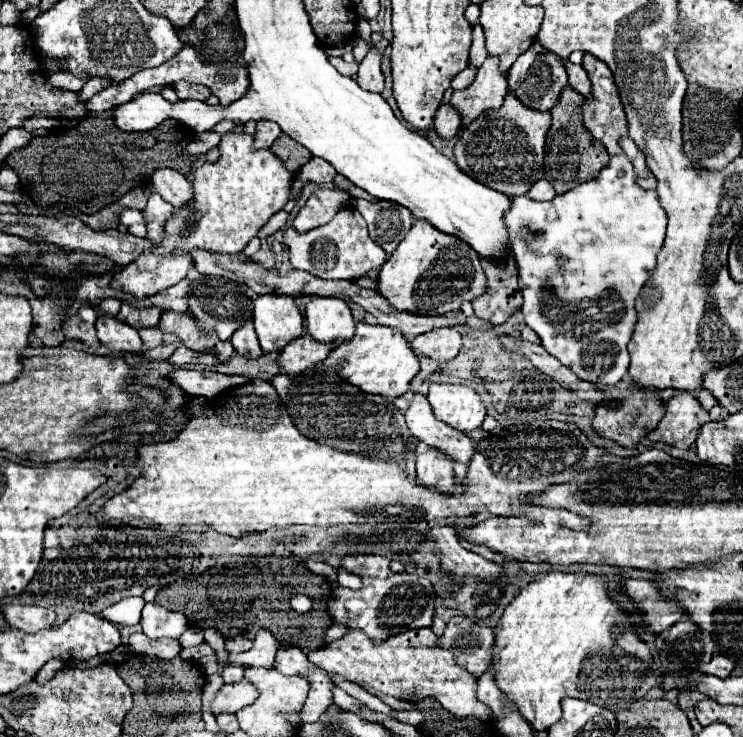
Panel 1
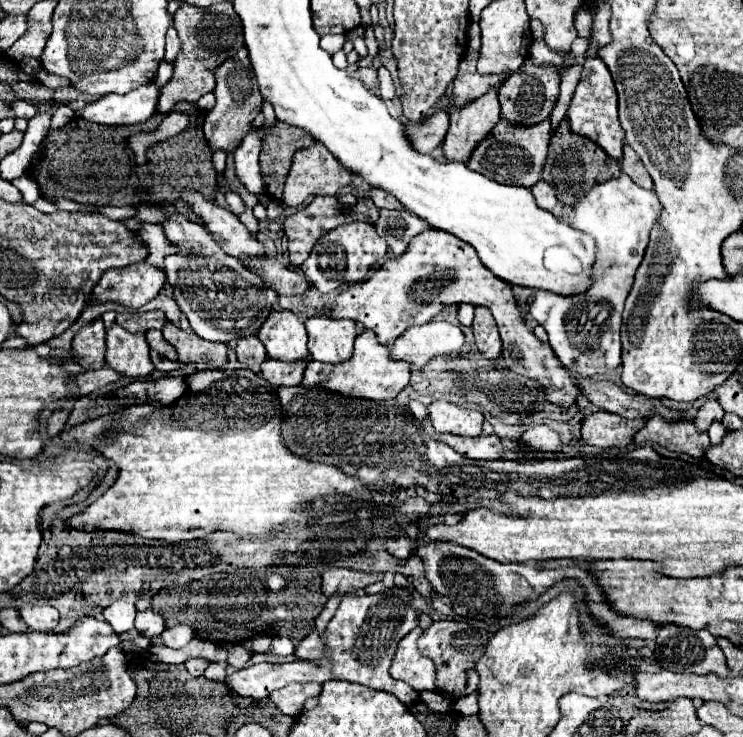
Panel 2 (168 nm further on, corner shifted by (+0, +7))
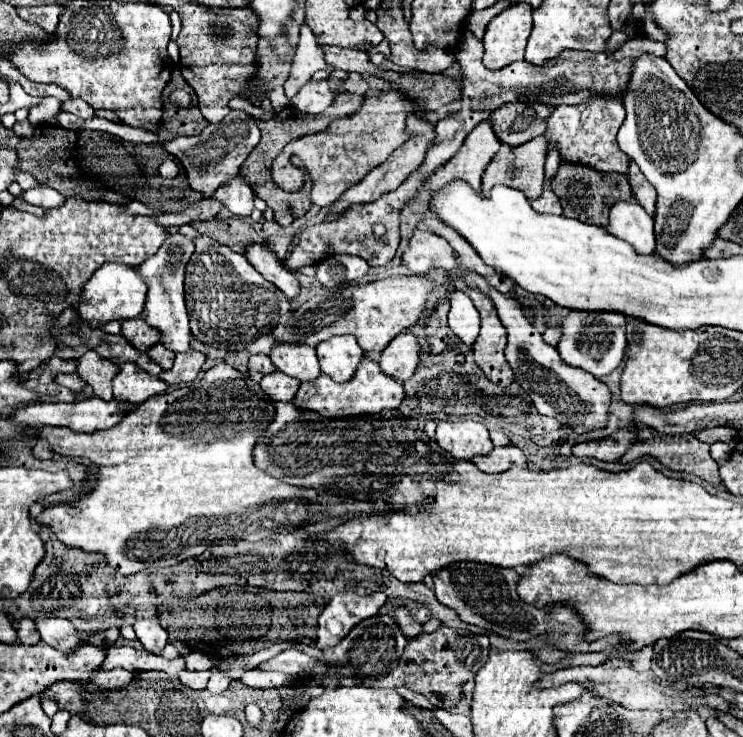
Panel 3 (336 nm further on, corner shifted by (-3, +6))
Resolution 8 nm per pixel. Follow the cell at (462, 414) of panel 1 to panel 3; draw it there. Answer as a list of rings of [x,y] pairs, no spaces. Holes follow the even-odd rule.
[[[466,419],[466,421],[436,421],[436,441],[438,445],[454,455],[456,459],[470,459],[472,455],[486,455],[492,449],[486,425]]]

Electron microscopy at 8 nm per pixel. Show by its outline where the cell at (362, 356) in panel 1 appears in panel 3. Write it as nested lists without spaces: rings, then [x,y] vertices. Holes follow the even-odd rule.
[[[364,355],[350,381],[336,383],[332,377],[322,373],[318,379],[300,385],[294,397],[294,403],[300,409],[318,411],[322,417],[332,419],[332,417],[350,417],[350,415],[374,415],[374,413],[380,413],[382,409],[396,409],[400,407],[404,393],[406,391],[396,377],[382,373],[378,363],[372,361],[368,355]]]

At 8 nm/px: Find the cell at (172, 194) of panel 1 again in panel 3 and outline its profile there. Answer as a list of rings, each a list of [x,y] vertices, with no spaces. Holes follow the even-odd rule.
[[[248,243],[244,255],[248,257],[250,265],[254,265],[254,269],[258,273],[262,273],[262,277],[266,277],[274,285],[278,285],[278,289],[282,289],[282,293],[286,293],[288,299],[298,295],[298,291],[300,291],[298,279],[280,263],[280,259],[268,249],[268,245]]]

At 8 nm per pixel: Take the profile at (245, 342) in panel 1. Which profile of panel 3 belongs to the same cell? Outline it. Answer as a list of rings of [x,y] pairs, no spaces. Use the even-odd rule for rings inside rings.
[[[262,353],[250,357],[250,361],[248,361],[248,369],[250,369],[250,375],[254,375],[254,373],[262,373],[262,375],[266,375],[266,373],[276,371],[274,363],[270,361],[270,357],[268,357],[268,355],[262,355]]]

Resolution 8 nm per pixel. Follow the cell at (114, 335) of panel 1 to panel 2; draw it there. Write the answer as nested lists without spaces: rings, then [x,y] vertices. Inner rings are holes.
[[[119,324],[107,332],[107,364],[125,378],[145,378],[155,366],[143,334],[131,334]]]

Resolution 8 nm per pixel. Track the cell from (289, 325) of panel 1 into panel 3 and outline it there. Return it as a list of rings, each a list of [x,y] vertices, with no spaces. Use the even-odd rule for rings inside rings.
[[[278,343],[272,347],[270,353],[272,363],[278,371],[296,377],[298,381],[312,381],[320,375],[316,349],[310,345],[298,345],[298,343]]]

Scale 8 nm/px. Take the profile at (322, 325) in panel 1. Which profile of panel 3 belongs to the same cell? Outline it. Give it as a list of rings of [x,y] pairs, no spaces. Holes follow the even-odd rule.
[[[336,335],[318,343],[318,361],[322,373],[334,381],[348,381],[358,367],[364,351],[354,335]]]

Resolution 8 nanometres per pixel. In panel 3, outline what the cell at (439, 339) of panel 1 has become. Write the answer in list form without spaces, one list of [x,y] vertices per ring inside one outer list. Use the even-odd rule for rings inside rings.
[[[402,333],[400,337],[394,337],[394,341],[390,341],[390,345],[382,351],[378,365],[386,375],[406,381],[416,373],[420,357],[422,347],[418,337],[414,337],[412,333]]]

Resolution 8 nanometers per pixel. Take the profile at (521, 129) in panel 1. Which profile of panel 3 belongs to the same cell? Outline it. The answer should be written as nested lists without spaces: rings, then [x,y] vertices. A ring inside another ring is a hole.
[[[544,135],[536,137],[534,141],[522,143],[518,147],[510,147],[510,145],[502,145],[500,151],[492,157],[492,161],[488,163],[484,175],[482,175],[482,191],[488,193],[492,189],[492,185],[508,185],[514,189],[520,189],[522,193],[526,193],[528,199],[540,197],[544,191],[544,161],[546,161],[546,151],[548,151],[548,141]]]

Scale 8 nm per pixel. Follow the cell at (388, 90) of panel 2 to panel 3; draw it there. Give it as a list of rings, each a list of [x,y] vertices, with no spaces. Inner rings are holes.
[[[410,113],[408,115],[408,123],[406,123],[406,133],[408,133],[408,141],[406,143],[402,143],[382,165],[378,165],[376,169],[372,169],[360,183],[356,183],[354,187],[350,187],[334,205],[332,205],[332,211],[330,211],[330,215],[332,217],[338,217],[344,209],[348,209],[352,203],[370,203],[370,201],[376,201],[378,197],[382,197],[382,195],[386,195],[386,193],[390,193],[390,191],[396,191],[400,185],[402,185],[402,181],[412,173],[412,171],[416,171],[420,165],[422,165],[422,161],[424,161],[424,157],[426,157],[426,151],[434,145],[434,139],[436,139],[436,131],[434,131],[434,125],[430,123],[430,121],[420,121],[418,117],[414,117],[414,113]]]

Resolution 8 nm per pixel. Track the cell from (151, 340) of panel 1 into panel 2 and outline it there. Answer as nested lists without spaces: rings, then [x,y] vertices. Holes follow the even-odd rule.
[[[151,330],[151,332],[147,332],[145,338],[147,338],[149,348],[157,350],[163,358],[167,358],[167,360],[171,360],[171,362],[177,360],[177,352],[175,352],[175,348],[171,348],[171,344],[163,338],[163,334],[161,334],[159,330]]]

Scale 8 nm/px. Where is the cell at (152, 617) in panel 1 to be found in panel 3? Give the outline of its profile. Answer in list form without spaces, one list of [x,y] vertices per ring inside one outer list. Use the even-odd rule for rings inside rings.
[[[136,619],[134,621],[134,631],[136,631],[138,641],[150,653],[158,653],[168,643],[168,633],[158,623],[158,619]]]

